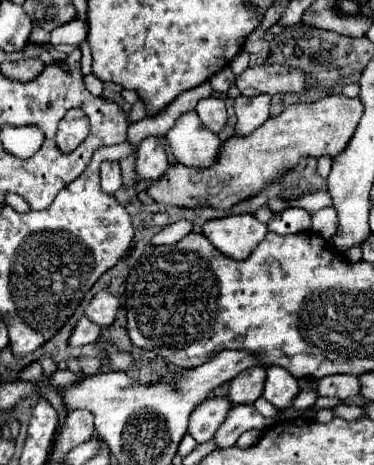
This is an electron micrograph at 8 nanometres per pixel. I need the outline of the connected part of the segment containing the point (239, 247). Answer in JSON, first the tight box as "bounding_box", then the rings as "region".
{"bounding_box":[203,214,269,260],"region":[[[231,214],[203,224],[203,234],[227,256],[243,260],[269,232],[253,214]]]}

